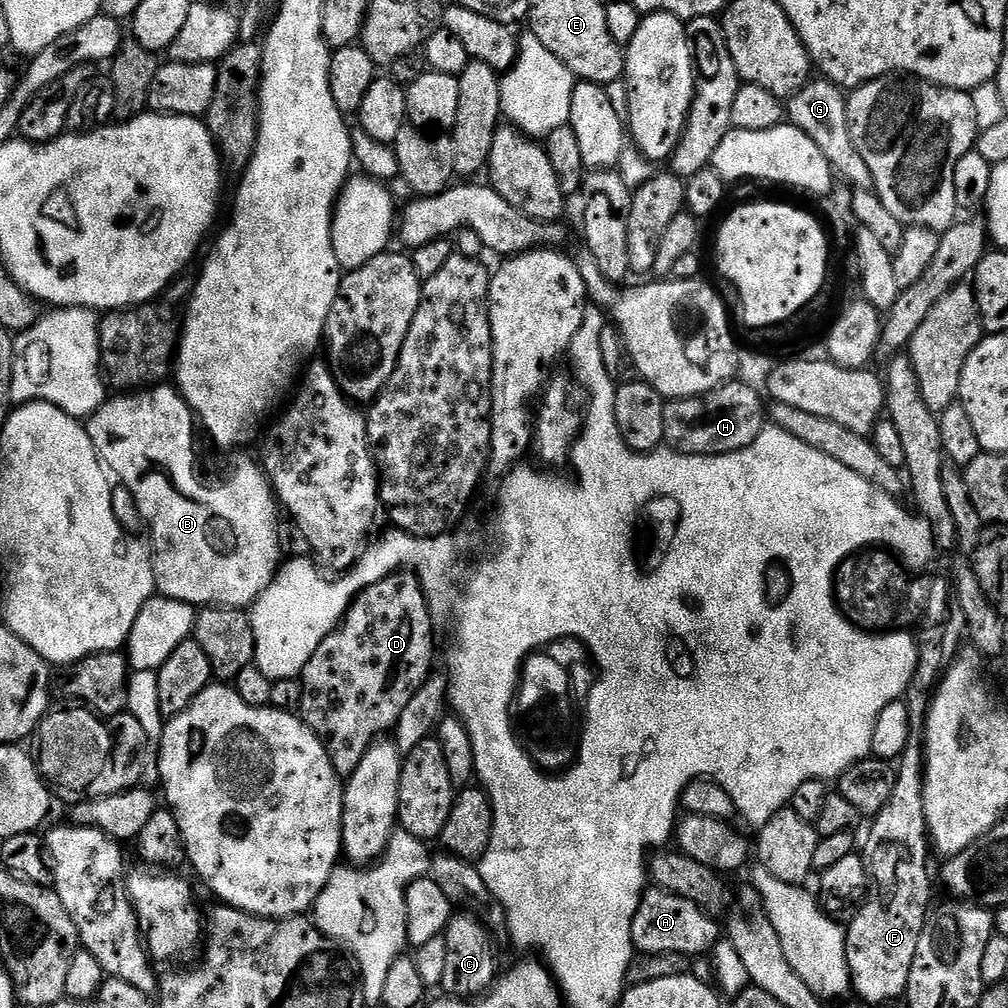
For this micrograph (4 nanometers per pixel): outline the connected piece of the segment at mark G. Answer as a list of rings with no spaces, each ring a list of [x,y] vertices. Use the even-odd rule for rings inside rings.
[[[827,78],[809,79],[802,90],[787,97],[786,116],[795,128],[802,129],[814,142],[818,142],[818,148],[826,154],[826,158],[832,164],[837,173],[840,172],[853,184],[853,189],[871,189],[872,175],[870,166],[862,159],[862,154],[854,146],[850,138],[850,126],[848,125],[848,102],[845,93],[837,85]]]

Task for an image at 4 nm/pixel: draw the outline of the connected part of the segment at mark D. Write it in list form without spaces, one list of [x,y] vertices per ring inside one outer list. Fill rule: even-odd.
[[[407,570],[389,572],[386,578],[374,582],[374,586],[360,589],[339,626],[306,662],[299,677],[304,693],[298,715],[324,744],[334,770],[342,778],[352,776],[354,770],[358,770],[358,762],[362,762],[373,744],[383,737],[380,736],[383,732],[391,733],[395,729],[410,698],[414,698],[428,677],[433,675],[432,659],[436,656],[436,644],[432,641],[432,623],[434,617],[428,609],[428,598],[420,579]]]

